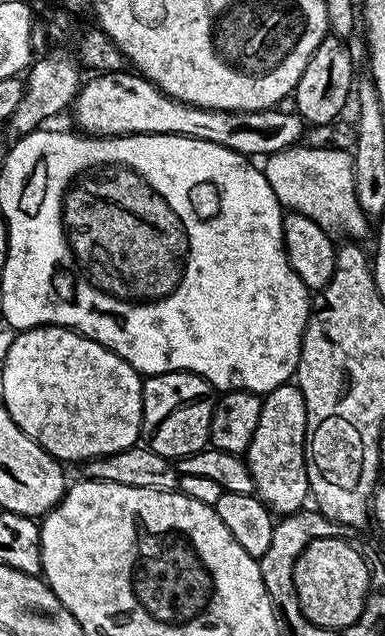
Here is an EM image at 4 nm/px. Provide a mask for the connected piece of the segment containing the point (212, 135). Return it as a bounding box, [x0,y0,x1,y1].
[71,70,303,158]

